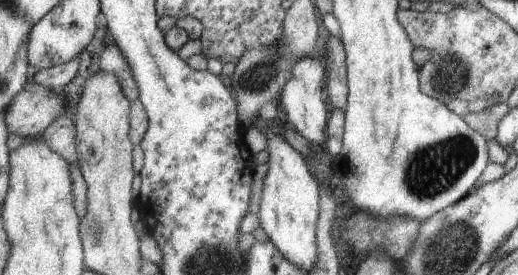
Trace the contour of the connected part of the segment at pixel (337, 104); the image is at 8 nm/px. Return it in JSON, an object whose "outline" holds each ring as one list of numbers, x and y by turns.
{"outline":[[330,35,326,42,327,102,331,109,346,112,349,94,347,51,342,38]]}

